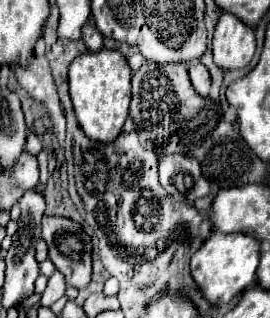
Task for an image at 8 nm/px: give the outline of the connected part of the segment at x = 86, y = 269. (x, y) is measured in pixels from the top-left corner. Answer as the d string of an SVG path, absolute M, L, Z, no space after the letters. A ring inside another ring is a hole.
M44 216L42 238L48 242L48 258L64 274L66 284L86 288L92 276L90 236L68 218Z

